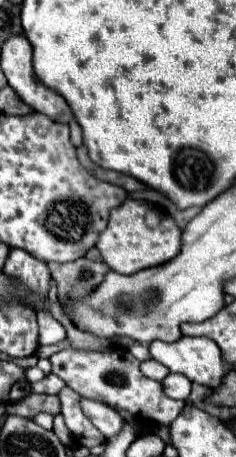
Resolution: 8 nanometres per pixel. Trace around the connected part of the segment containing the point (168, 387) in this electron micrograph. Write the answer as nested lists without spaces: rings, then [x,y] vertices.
[[[169,374],[161,382],[161,386],[163,386],[165,394],[175,398],[175,400],[187,400],[191,394],[191,380],[185,378],[183,374]]]

